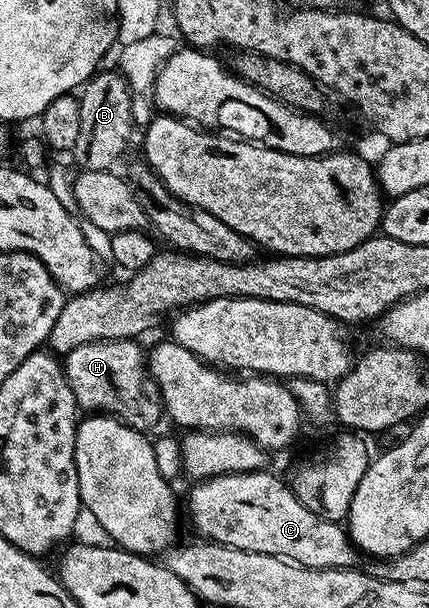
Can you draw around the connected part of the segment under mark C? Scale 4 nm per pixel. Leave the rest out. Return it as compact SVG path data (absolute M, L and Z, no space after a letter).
M267 469L258 471L234 471L228 475L214 475L211 479L201 479L194 484L195 488L185 499L185 515L191 518L195 526L196 536L212 543L224 543L226 547L236 547L242 551L277 555L299 564L301 567L325 569L326 567L360 566L361 552L351 541L351 536L338 522L326 520L325 517L313 513L298 500L282 478L270 475Z

